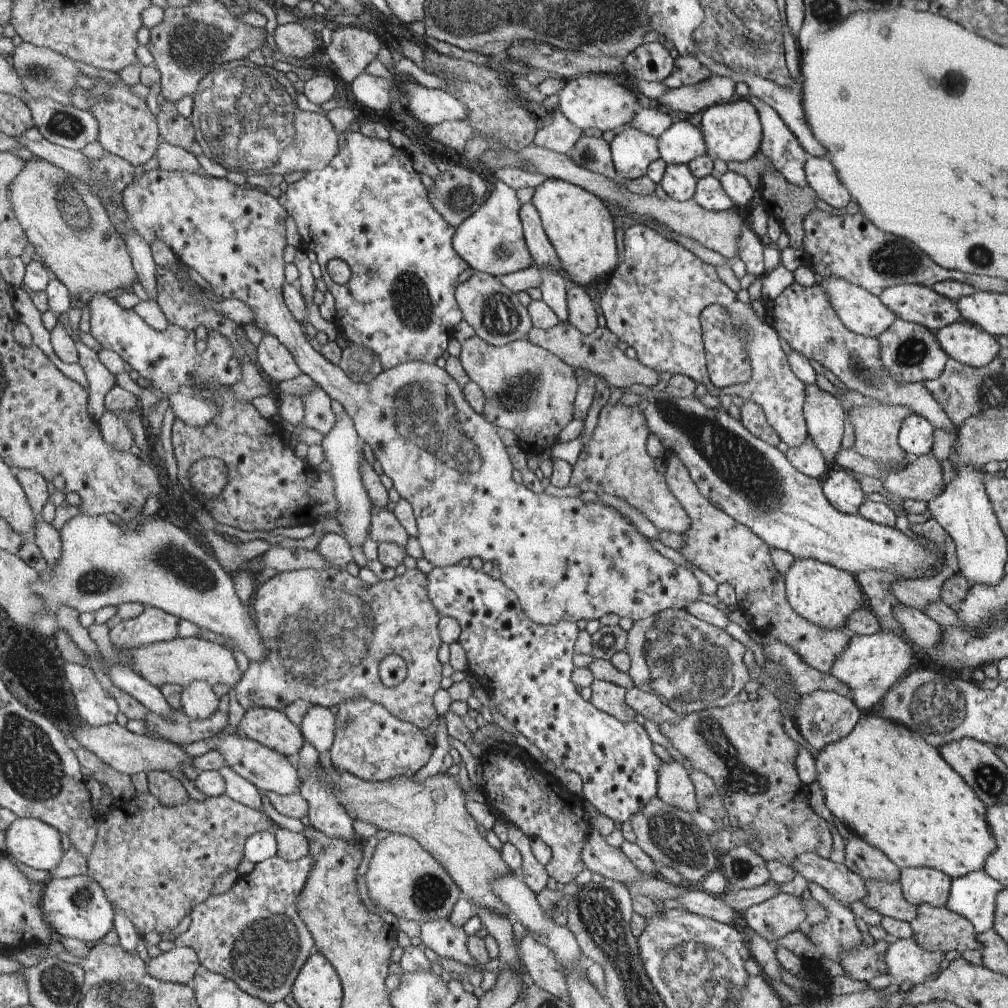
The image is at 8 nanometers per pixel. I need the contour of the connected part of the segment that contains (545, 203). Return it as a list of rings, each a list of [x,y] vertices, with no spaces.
[[[548,179],[536,187],[531,202],[540,214],[544,233],[556,250],[568,282],[587,289],[609,280],[616,270],[618,254],[612,214],[602,200],[578,185],[560,179]]]

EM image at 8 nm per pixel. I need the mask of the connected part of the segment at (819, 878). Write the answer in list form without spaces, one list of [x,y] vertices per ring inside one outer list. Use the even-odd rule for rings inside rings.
[[[805,853],[791,866],[808,884],[814,882],[822,886],[835,900],[844,905],[862,901],[866,896],[864,880],[844,864],[834,863],[814,853]]]

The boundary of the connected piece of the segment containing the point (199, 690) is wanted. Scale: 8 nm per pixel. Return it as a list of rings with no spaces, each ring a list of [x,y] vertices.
[[[196,680],[195,683],[183,688],[181,694],[182,712],[194,721],[207,720],[215,715],[219,708],[219,699],[208,682]]]

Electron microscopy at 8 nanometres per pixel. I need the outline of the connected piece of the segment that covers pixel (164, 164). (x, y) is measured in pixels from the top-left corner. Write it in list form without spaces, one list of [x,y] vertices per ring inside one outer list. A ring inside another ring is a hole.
[[[162,140],[159,152],[156,152],[156,158],[160,169],[167,171],[186,171],[196,174],[203,172],[197,156],[203,154],[200,145],[195,141],[189,150],[169,144]]]

